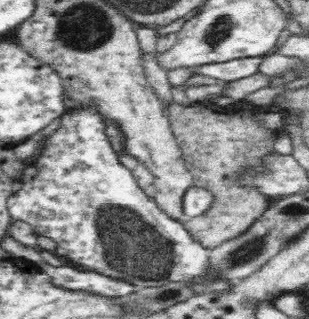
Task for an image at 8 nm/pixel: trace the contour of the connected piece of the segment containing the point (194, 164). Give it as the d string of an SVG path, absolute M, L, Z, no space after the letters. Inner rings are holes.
M171 100L164 111L194 184L206 187L216 195L215 206L205 214L187 217L183 222L184 229L203 248L215 248L245 232L267 208L267 196L255 189L240 188L233 180L228 180L228 175L235 169L239 172L245 168L243 164L247 161L256 161L260 156L275 153L274 144L279 133L264 126L261 128L259 121L253 122L251 116L255 112L247 104L243 104L243 108L228 105L223 109L215 102L183 106Z

